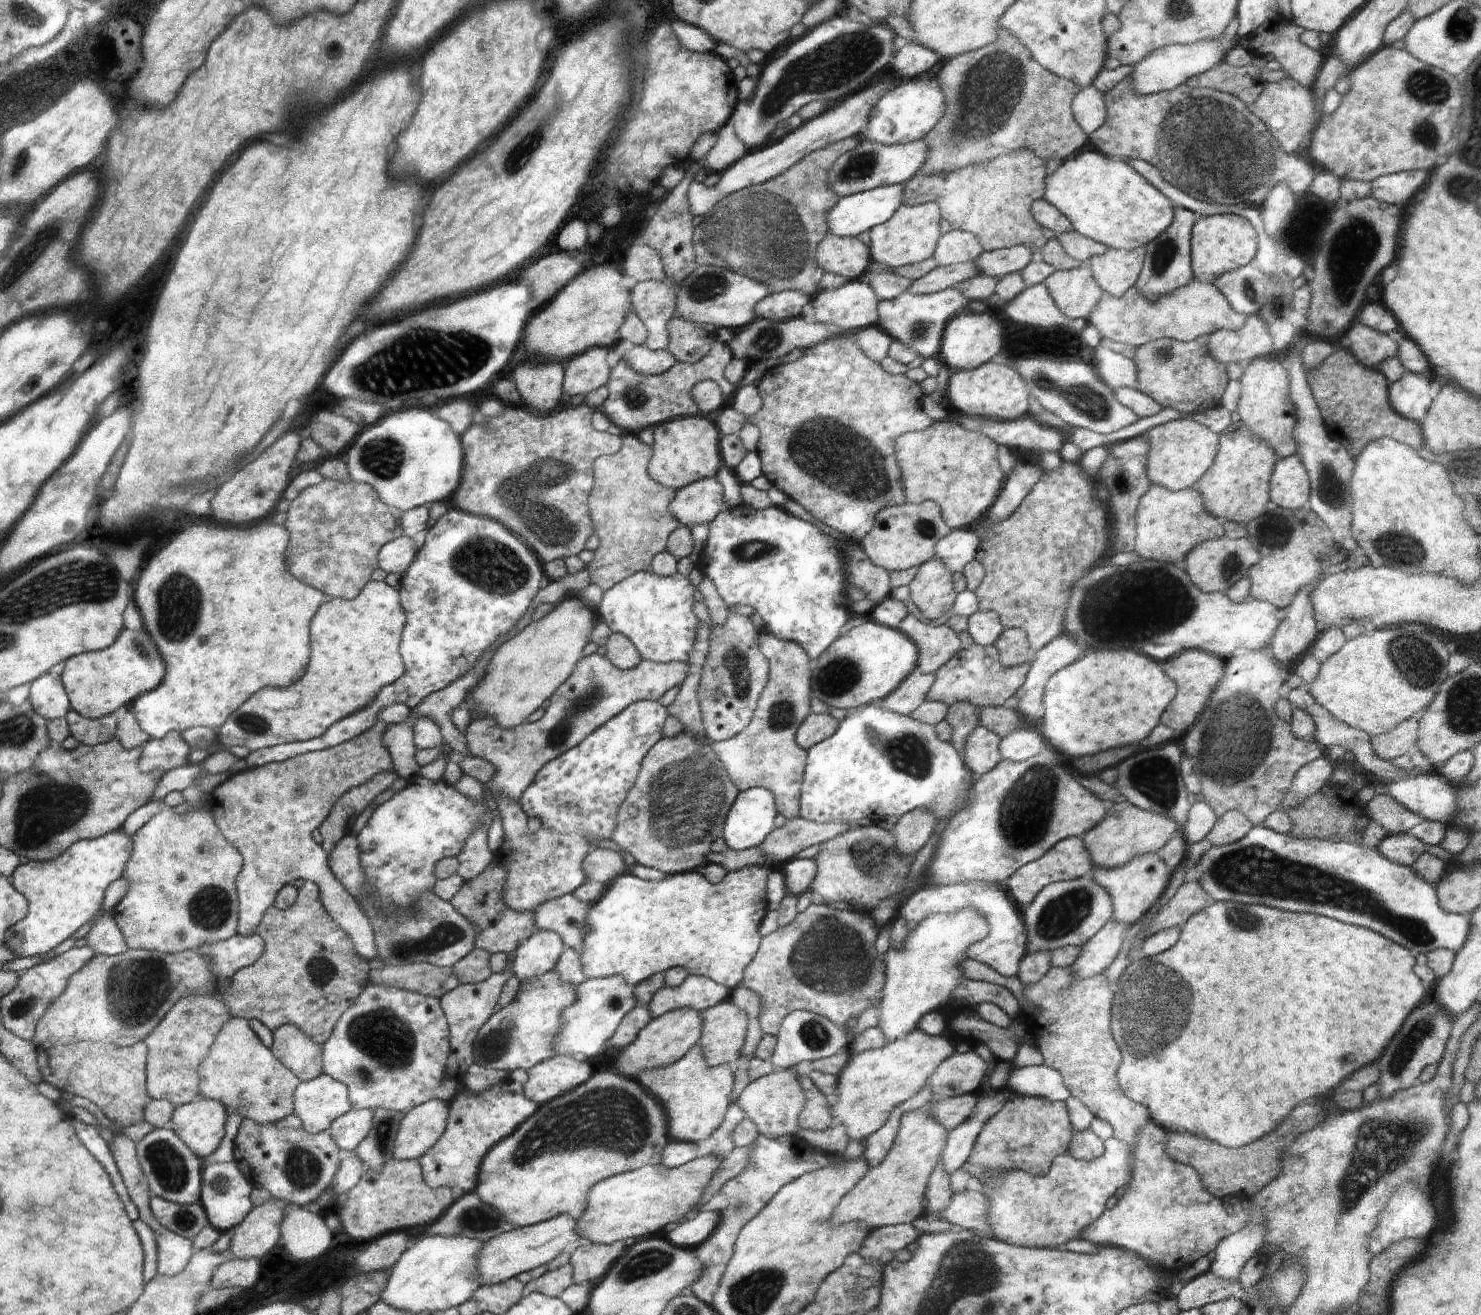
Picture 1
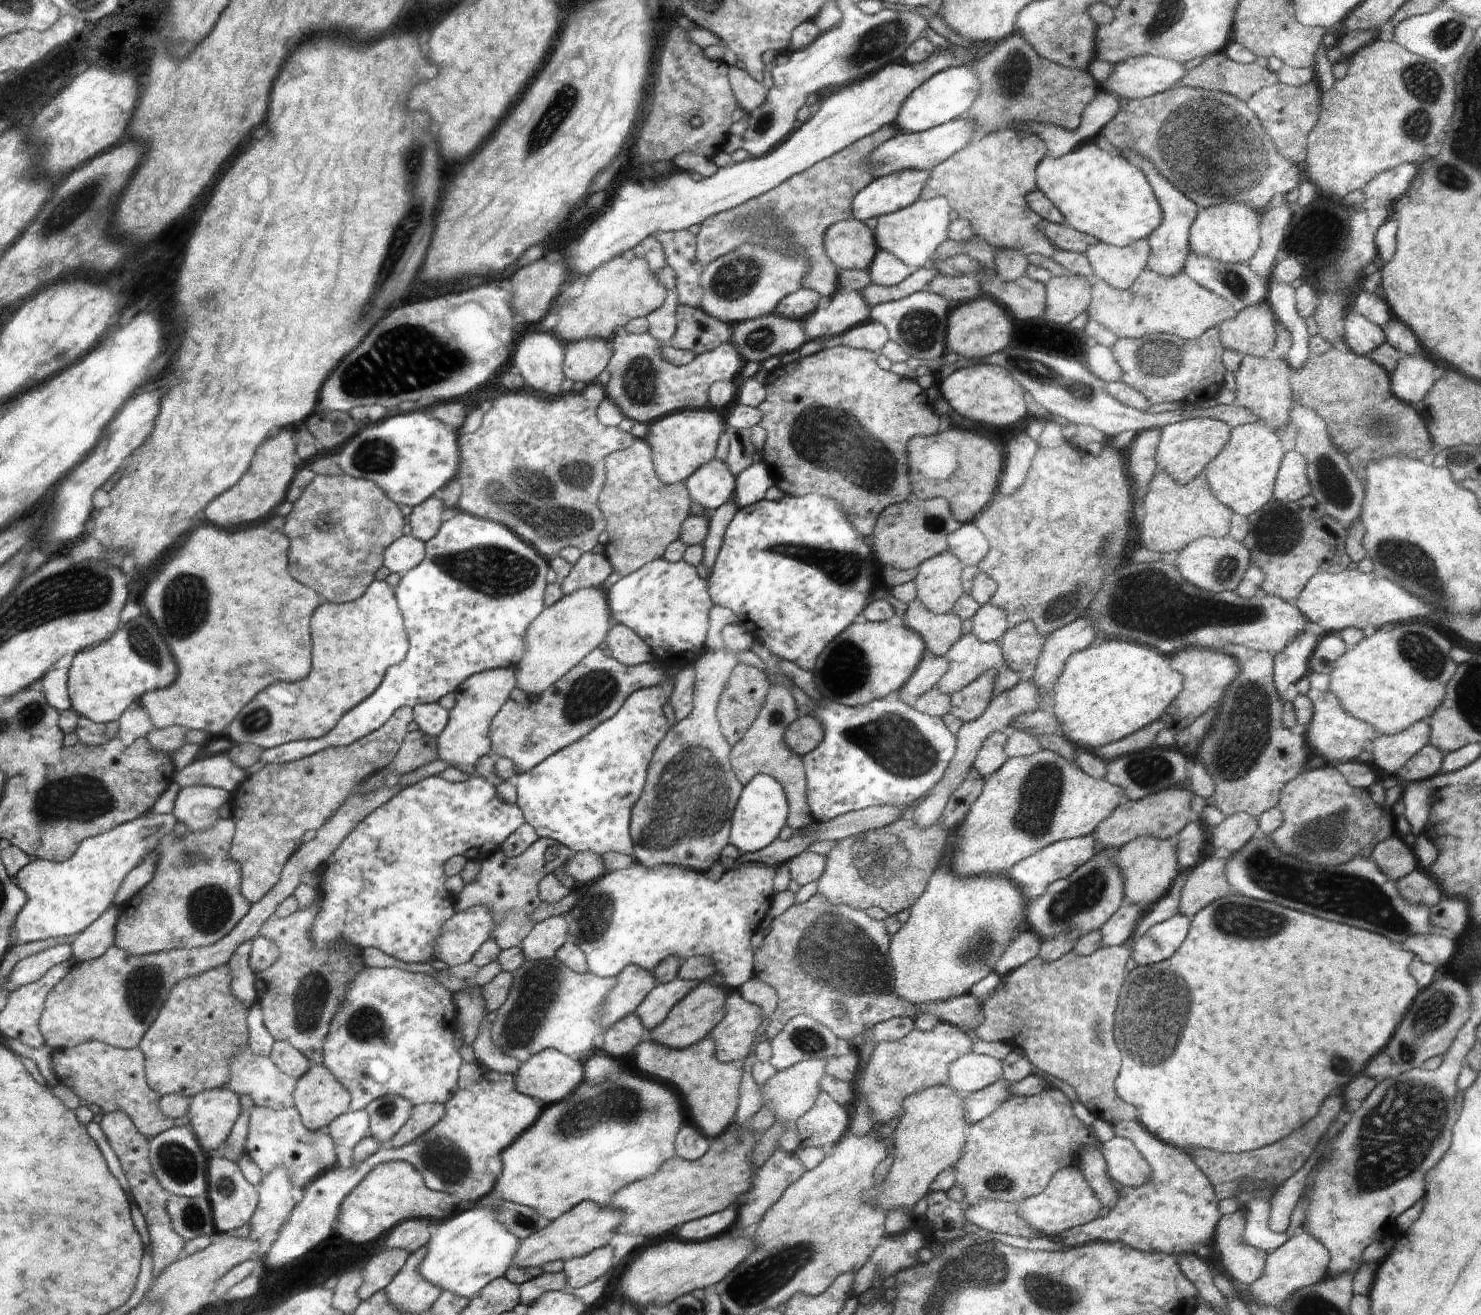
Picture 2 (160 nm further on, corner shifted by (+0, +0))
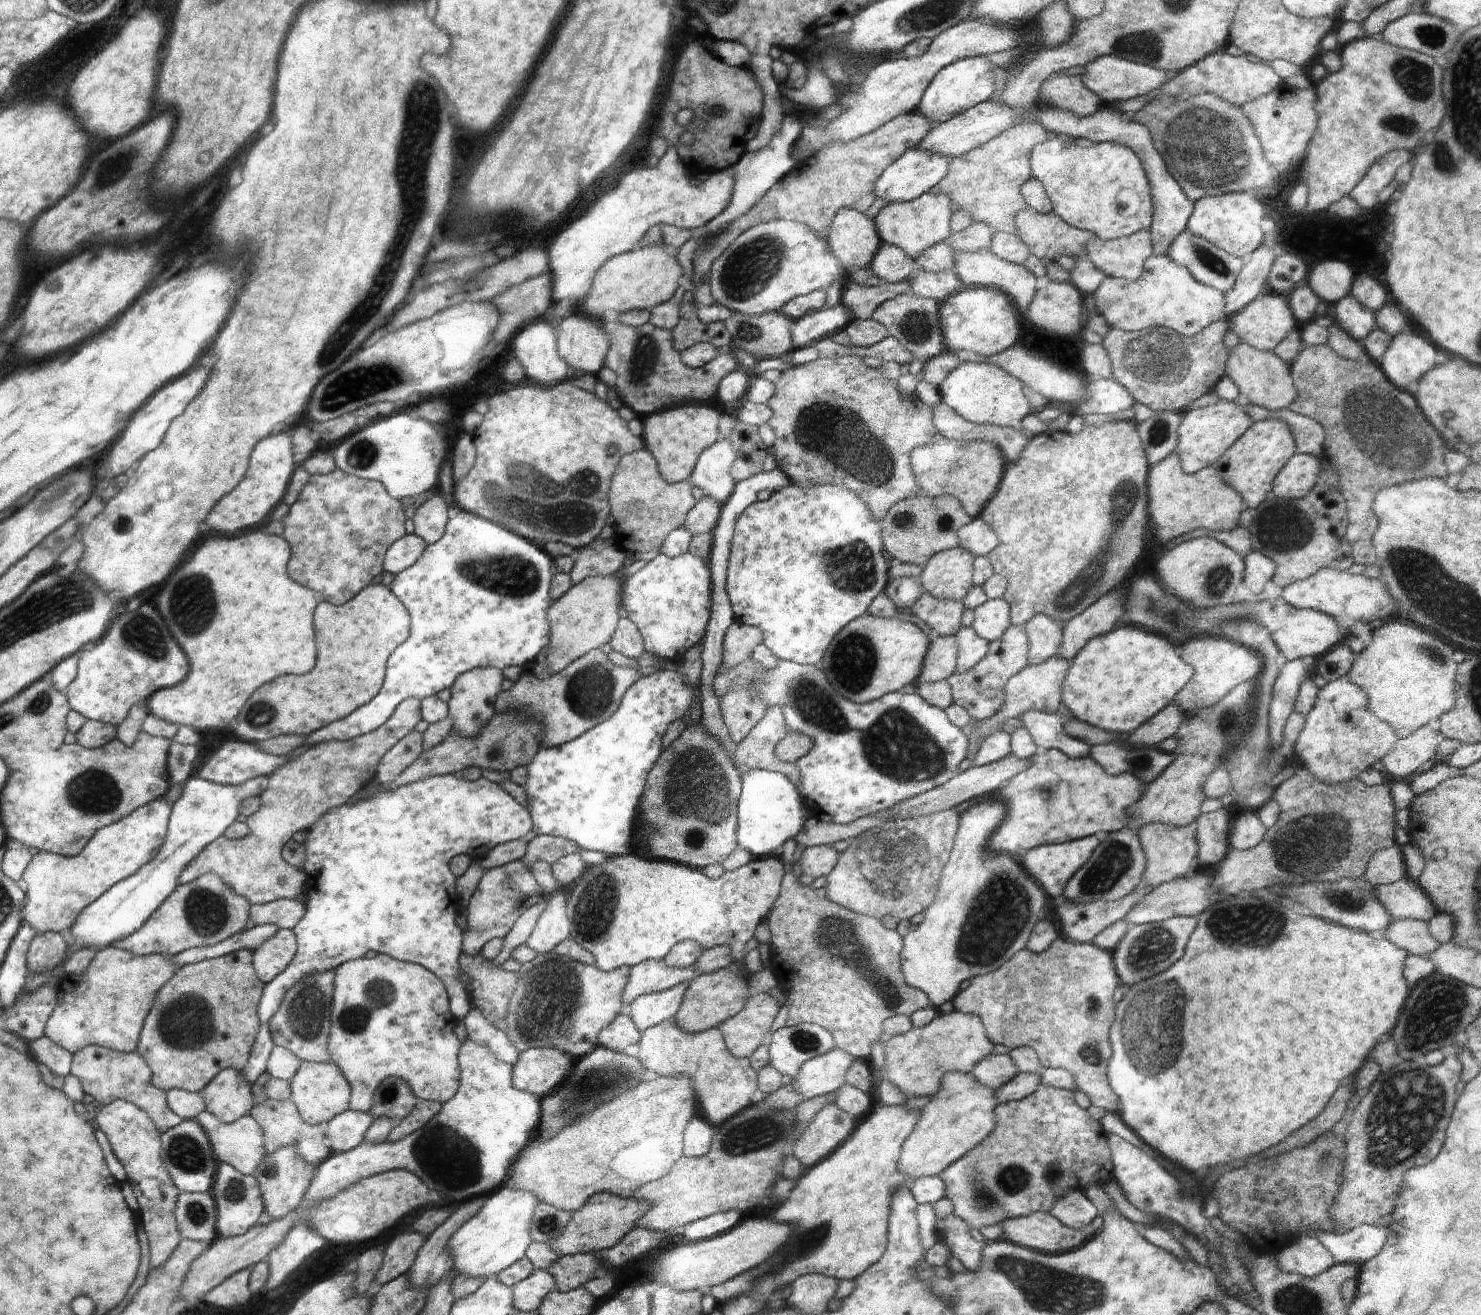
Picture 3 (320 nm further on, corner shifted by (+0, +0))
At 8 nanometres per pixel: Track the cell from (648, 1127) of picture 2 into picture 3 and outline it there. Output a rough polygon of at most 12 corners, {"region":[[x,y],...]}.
{"region":[[660,1076],[512,1166],[569,1214],[633,1198],[682,1156],[689,1076]]}

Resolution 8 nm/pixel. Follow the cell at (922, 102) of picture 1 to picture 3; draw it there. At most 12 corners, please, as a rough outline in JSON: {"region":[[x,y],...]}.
{"region":[[986,55],[944,67],[918,111],[936,122],[997,96]]}

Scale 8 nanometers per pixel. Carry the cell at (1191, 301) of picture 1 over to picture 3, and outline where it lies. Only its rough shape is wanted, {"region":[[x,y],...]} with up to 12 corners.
{"region":[[1152,254],[1138,280],[1104,276],[1107,324],[1191,337],[1225,319],[1225,294]]}

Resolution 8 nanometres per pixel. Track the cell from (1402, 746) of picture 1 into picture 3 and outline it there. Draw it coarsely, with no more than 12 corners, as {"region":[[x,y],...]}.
{"region":[[1428,724],[1399,738],[1381,760],[1386,776],[1412,779],[1437,756],[1441,732]]}

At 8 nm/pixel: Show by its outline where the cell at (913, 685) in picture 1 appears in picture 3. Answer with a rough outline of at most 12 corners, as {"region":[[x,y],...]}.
{"region":[[955,635],[934,640],[920,682],[947,679],[957,670]]}

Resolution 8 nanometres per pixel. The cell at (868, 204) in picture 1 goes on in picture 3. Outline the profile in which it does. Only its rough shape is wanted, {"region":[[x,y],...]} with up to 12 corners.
{"region":[[911,148],[879,176],[887,203],[918,199],[951,170],[952,155]]}

